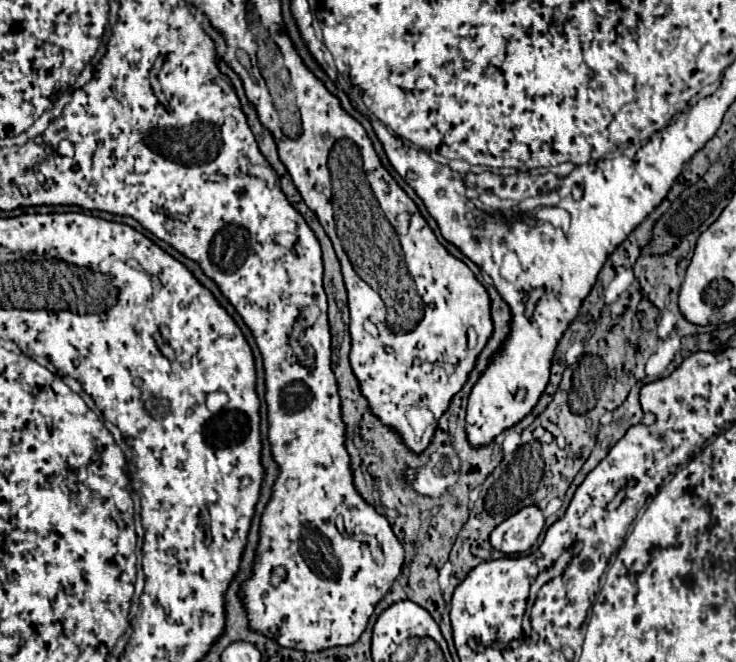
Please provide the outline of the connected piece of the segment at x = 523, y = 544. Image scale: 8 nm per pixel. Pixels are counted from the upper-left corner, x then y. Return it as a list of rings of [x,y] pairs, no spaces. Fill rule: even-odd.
[[[537,506],[523,508],[521,512],[505,520],[505,524],[499,524],[493,530],[491,544],[503,554],[527,552],[537,542],[543,526],[545,518]]]

